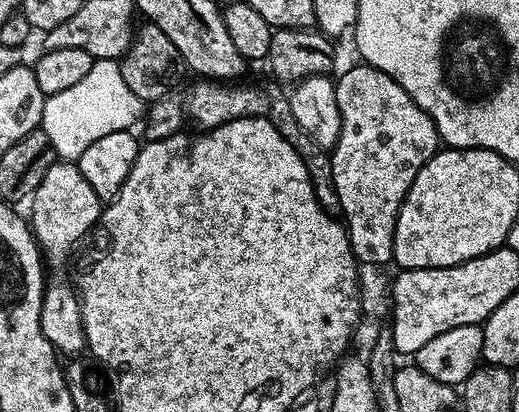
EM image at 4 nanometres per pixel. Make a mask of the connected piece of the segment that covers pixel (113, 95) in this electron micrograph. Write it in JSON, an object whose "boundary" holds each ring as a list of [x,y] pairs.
{"boundary":[[[98,58],[94,61],[91,72],[87,72],[79,84],[46,97],[40,129],[45,131],[58,159],[76,160],[83,152],[87,152],[87,148],[91,148],[91,144],[95,144],[95,140],[111,136],[111,132],[129,130],[132,122],[136,118],[138,121],[142,114],[143,103],[135,96],[135,92],[131,92],[131,88],[127,88],[120,61]]]}

